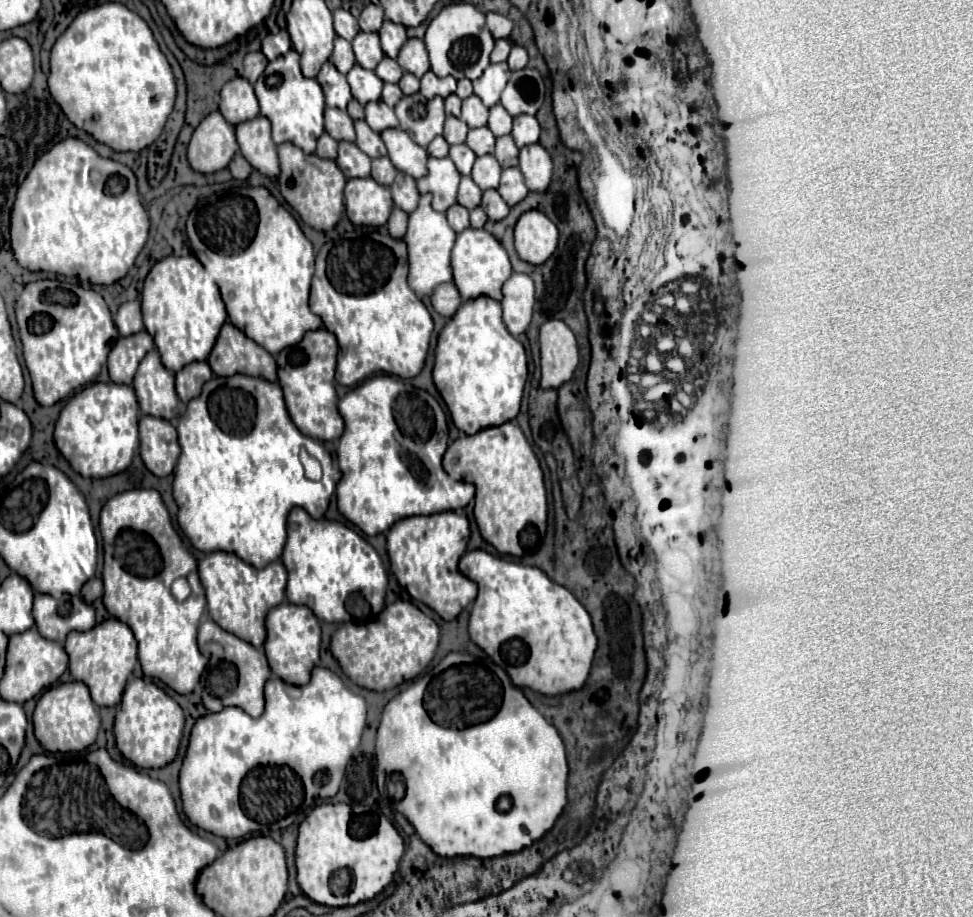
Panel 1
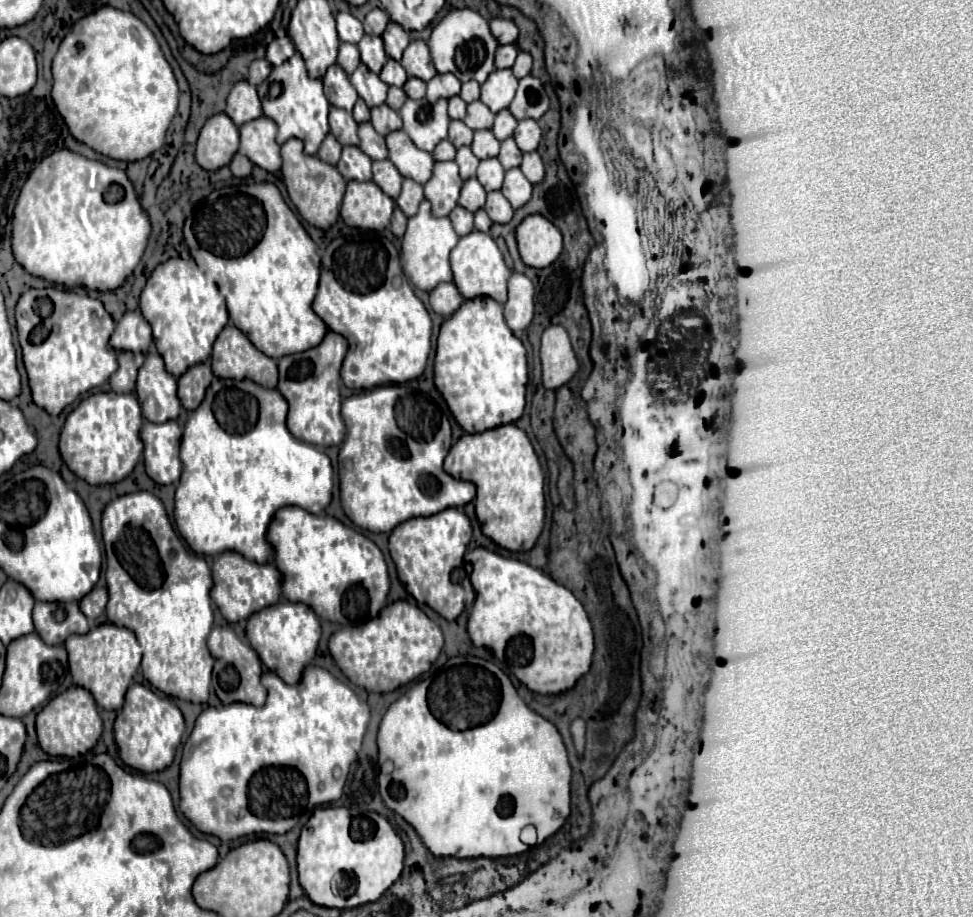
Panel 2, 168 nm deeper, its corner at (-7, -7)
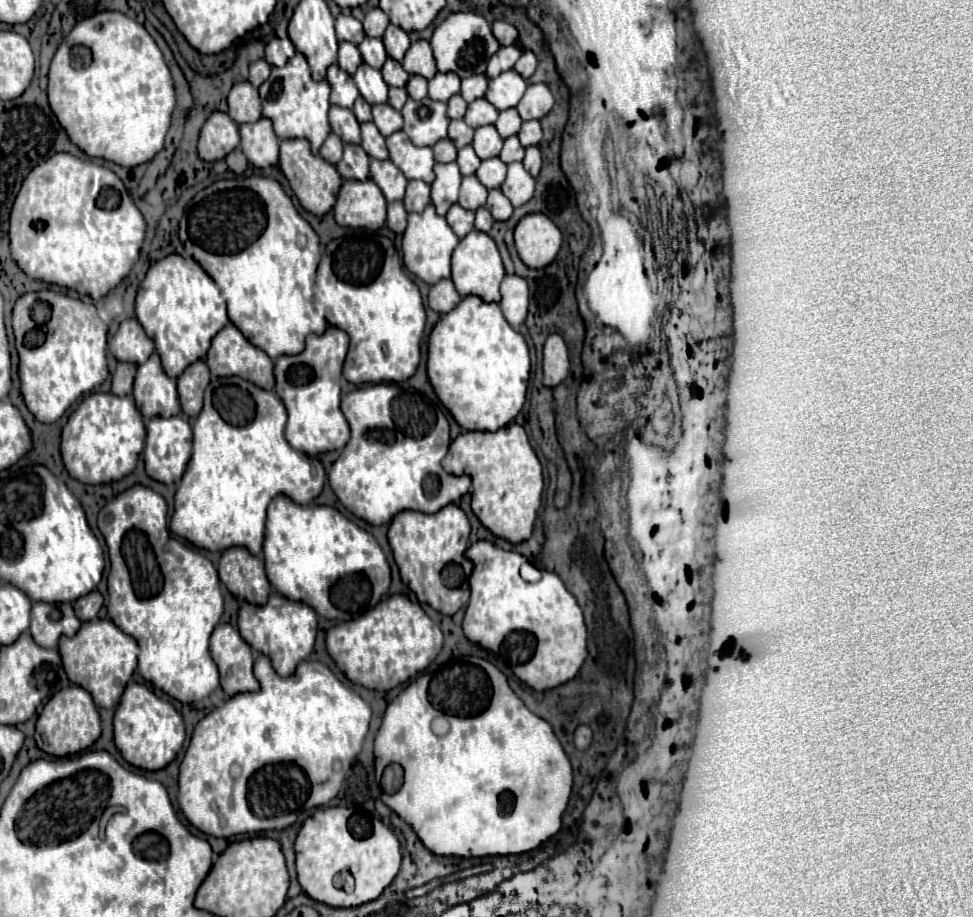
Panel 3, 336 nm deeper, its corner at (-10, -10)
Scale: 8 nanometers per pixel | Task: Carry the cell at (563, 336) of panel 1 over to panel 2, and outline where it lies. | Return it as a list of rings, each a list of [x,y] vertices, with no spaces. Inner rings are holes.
[[[551,325],[541,335],[541,365],[543,387],[559,389],[577,371],[577,359],[567,331],[561,325]]]

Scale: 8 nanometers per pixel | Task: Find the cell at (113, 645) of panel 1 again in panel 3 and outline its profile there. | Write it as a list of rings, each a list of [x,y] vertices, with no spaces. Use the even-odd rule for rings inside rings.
[[[112,620],[84,622],[76,636],[60,638],[60,654],[68,680],[88,690],[100,708],[116,708],[122,692],[138,668],[138,642],[122,632]]]

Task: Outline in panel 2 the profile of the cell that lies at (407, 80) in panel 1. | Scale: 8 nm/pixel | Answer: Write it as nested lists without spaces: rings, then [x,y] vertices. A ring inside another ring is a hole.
[[[409,77],[407,83],[403,85],[403,91],[411,99],[421,99],[421,97],[425,97],[425,81],[421,81],[417,77]]]

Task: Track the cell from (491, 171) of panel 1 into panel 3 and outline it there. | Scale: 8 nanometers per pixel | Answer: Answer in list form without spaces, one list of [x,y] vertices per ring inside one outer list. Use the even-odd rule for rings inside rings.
[[[488,158],[482,160],[480,168],[476,170],[476,178],[488,188],[500,188],[506,180],[506,164],[500,162],[500,158]]]

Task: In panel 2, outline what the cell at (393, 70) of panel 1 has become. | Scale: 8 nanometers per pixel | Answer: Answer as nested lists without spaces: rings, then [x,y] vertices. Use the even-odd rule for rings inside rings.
[[[387,59],[385,67],[381,69],[379,77],[387,83],[387,85],[395,85],[395,87],[403,87],[407,81],[407,73],[405,69],[395,61],[395,59]]]

